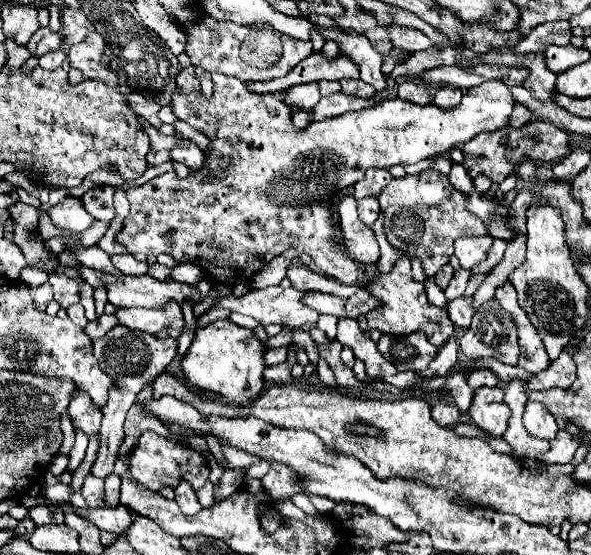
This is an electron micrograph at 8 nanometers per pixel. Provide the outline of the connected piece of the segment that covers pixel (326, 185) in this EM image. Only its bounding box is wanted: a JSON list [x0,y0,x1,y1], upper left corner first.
[117,72,517,284]

